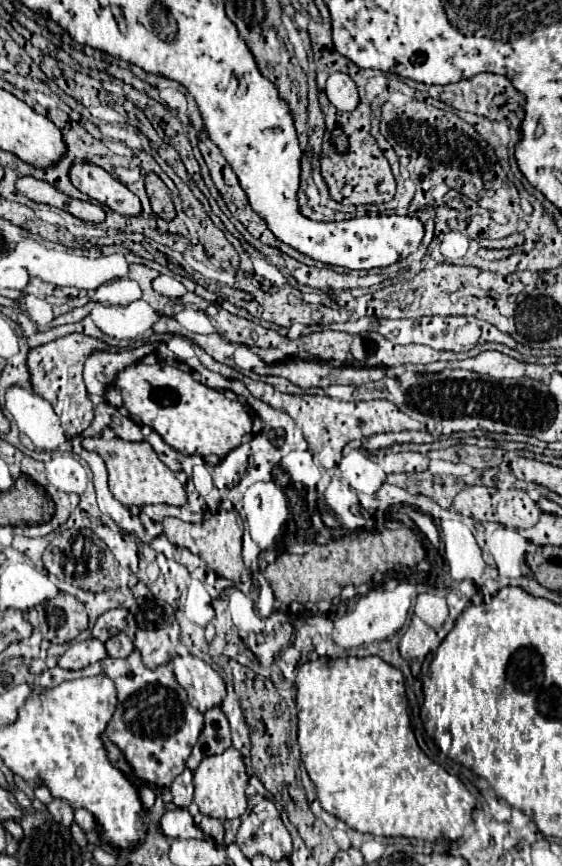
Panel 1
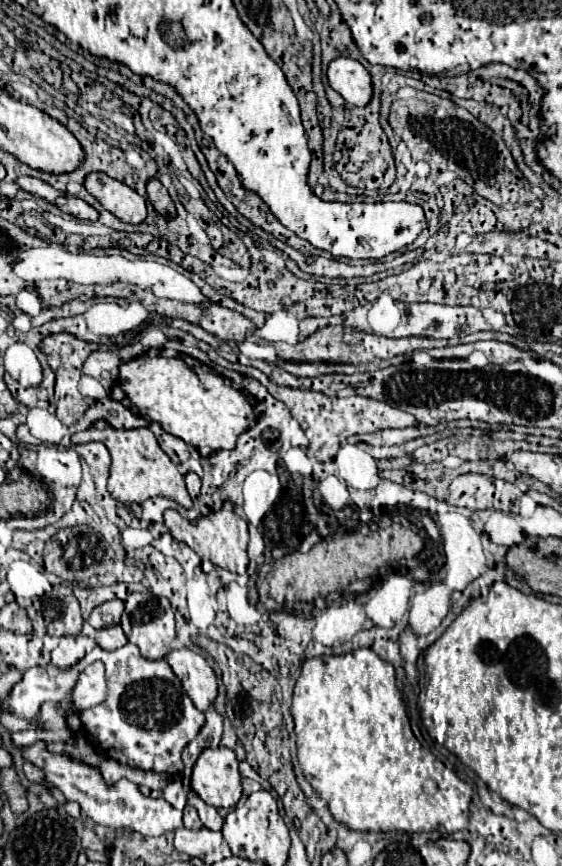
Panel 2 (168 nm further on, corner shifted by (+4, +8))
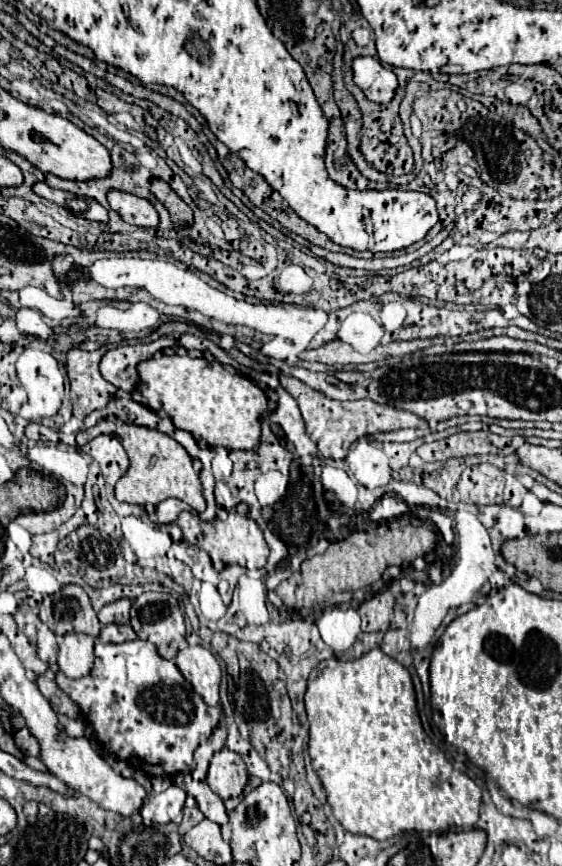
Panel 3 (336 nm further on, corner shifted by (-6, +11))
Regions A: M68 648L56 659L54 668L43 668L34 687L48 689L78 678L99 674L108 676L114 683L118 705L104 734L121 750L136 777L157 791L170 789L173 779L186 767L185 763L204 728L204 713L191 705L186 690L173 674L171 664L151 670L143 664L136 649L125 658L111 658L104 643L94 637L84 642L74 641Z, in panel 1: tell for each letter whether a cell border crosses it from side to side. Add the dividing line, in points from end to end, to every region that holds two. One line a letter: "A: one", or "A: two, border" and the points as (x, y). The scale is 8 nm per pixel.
A: two, border (107, 656), (79, 669), (65, 669), (56, 662)

